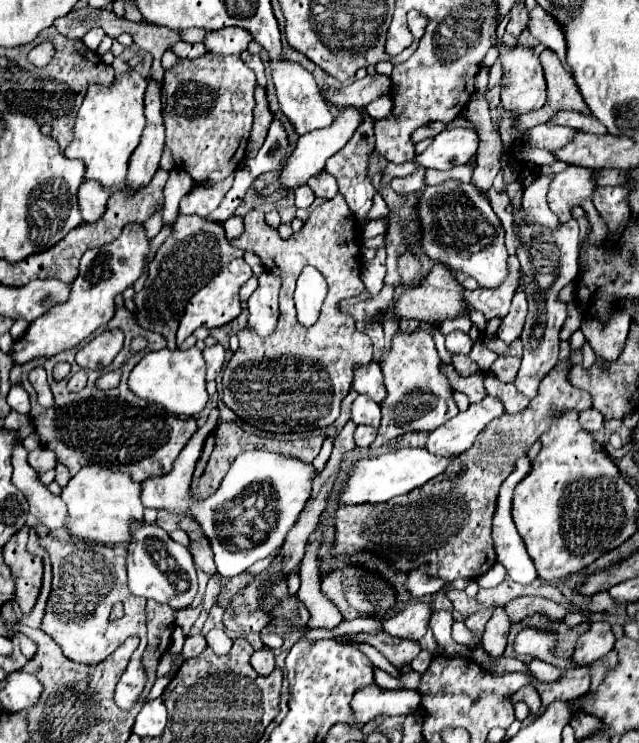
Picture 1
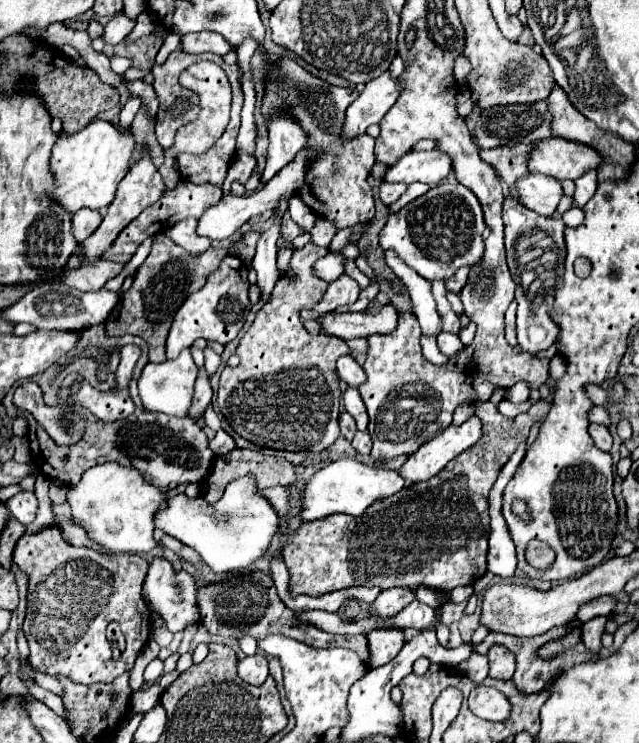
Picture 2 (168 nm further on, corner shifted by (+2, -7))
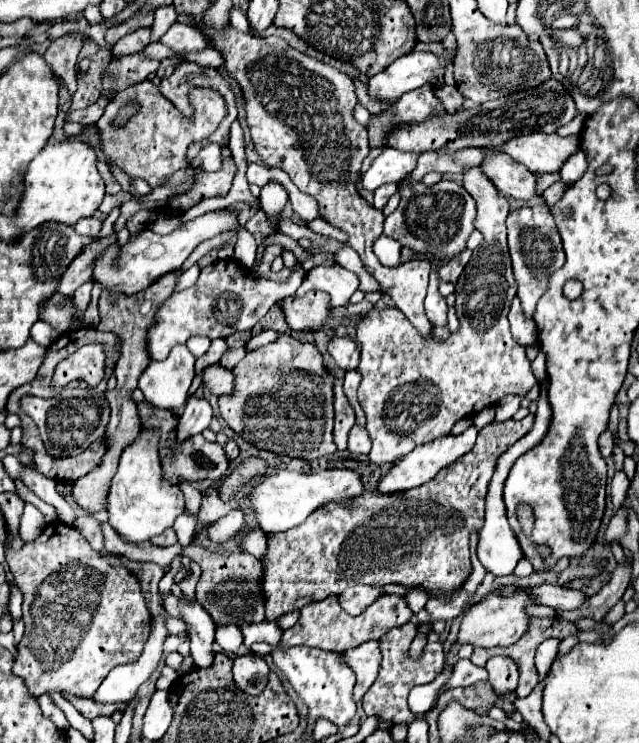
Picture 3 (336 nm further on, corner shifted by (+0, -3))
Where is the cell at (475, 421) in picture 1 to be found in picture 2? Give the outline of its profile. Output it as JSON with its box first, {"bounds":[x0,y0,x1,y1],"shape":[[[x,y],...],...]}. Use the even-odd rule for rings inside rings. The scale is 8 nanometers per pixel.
{"bounds":[400,415,482,481],"shape":[[[472,415],[462,425],[450,425],[440,435],[424,443],[408,461],[400,467],[400,473],[412,481],[428,481],[438,475],[454,457],[470,449],[482,437],[482,421]]]}

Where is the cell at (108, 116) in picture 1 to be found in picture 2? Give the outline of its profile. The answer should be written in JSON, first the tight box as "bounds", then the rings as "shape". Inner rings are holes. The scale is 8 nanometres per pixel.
{"bounds":[50,119,136,213],"shape":[[[104,119],[92,121],[76,135],[54,145],[50,167],[56,175],[56,189],[52,191],[52,197],[70,213],[76,213],[82,207],[100,209],[104,205],[110,205],[118,183],[130,169],[130,157],[134,149],[136,141],[132,129],[122,129],[120,125]]]}

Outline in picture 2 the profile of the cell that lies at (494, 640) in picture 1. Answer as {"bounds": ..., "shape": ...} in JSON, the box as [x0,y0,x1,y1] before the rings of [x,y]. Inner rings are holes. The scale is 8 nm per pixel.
{"bounds":[488,645,514,679],"shape":[[[492,645],[488,651],[490,659],[490,677],[494,679],[512,679],[514,675],[514,655],[504,645]]]}

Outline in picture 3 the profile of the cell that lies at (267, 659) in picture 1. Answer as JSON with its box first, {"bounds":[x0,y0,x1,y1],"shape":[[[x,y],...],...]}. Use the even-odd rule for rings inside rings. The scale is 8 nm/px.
{"bounds":[234,653,268,695],"shape":[[[246,653],[234,659],[234,685],[246,695],[260,695],[268,683],[268,665],[256,653]]]}

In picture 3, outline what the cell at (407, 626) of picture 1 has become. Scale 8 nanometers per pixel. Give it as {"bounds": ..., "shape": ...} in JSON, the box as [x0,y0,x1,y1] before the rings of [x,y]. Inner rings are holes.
{"bounds":[342,641,380,703],"shape":[[[368,641],[368,643],[362,643],[360,647],[356,649],[350,649],[344,653],[342,661],[350,663],[352,671],[356,673],[356,685],[354,685],[354,691],[352,691],[352,699],[358,703],[364,693],[368,691],[368,687],[374,683],[376,675],[378,675],[378,667],[380,667],[380,647],[378,647],[378,641]]]}

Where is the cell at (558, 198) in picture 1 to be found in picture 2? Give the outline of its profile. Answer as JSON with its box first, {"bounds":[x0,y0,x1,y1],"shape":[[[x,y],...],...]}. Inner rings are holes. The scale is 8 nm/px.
{"bounds":[516,173,564,217],"shape":[[[528,173],[524,179],[516,181],[522,205],[534,209],[536,213],[548,217],[556,213],[556,207],[564,195],[562,185],[558,179],[548,175],[534,175]]]}

